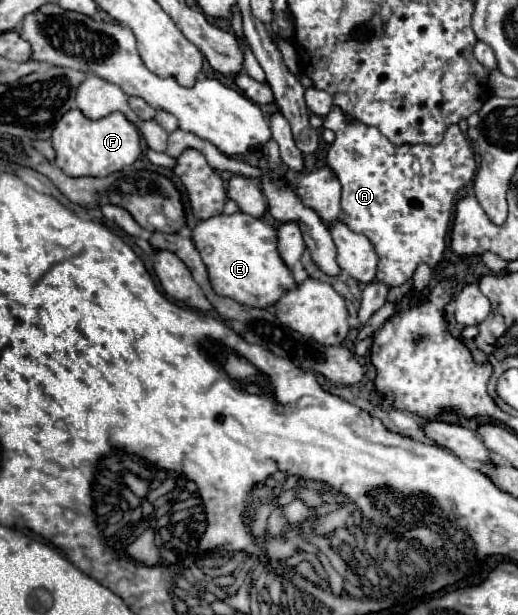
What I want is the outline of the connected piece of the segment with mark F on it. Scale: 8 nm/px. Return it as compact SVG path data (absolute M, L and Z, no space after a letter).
M71 109L57 121L51 141L55 149L55 165L69 177L107 177L109 173L121 171L123 167L135 163L141 155L139 131L119 111L93 121L87 119L79 109Z

